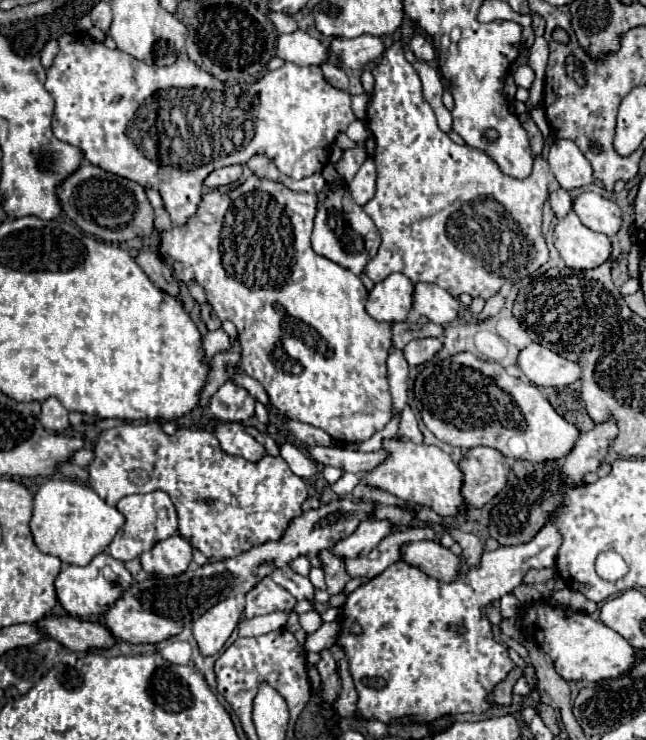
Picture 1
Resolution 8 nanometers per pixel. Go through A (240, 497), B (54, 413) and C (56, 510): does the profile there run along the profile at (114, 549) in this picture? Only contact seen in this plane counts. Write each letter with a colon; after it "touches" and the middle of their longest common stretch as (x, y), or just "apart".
A: touches (154, 491)
B: apart
C: touches (119, 528)

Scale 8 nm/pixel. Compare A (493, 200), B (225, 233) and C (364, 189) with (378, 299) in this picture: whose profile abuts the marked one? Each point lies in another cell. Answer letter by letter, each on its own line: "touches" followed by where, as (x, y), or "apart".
A: touches (394, 273)
B: touches (371, 315)
C: apart

